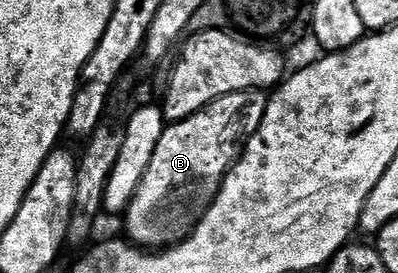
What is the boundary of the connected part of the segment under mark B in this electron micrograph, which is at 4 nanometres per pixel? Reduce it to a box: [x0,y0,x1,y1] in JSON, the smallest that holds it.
[122,90,269,248]

